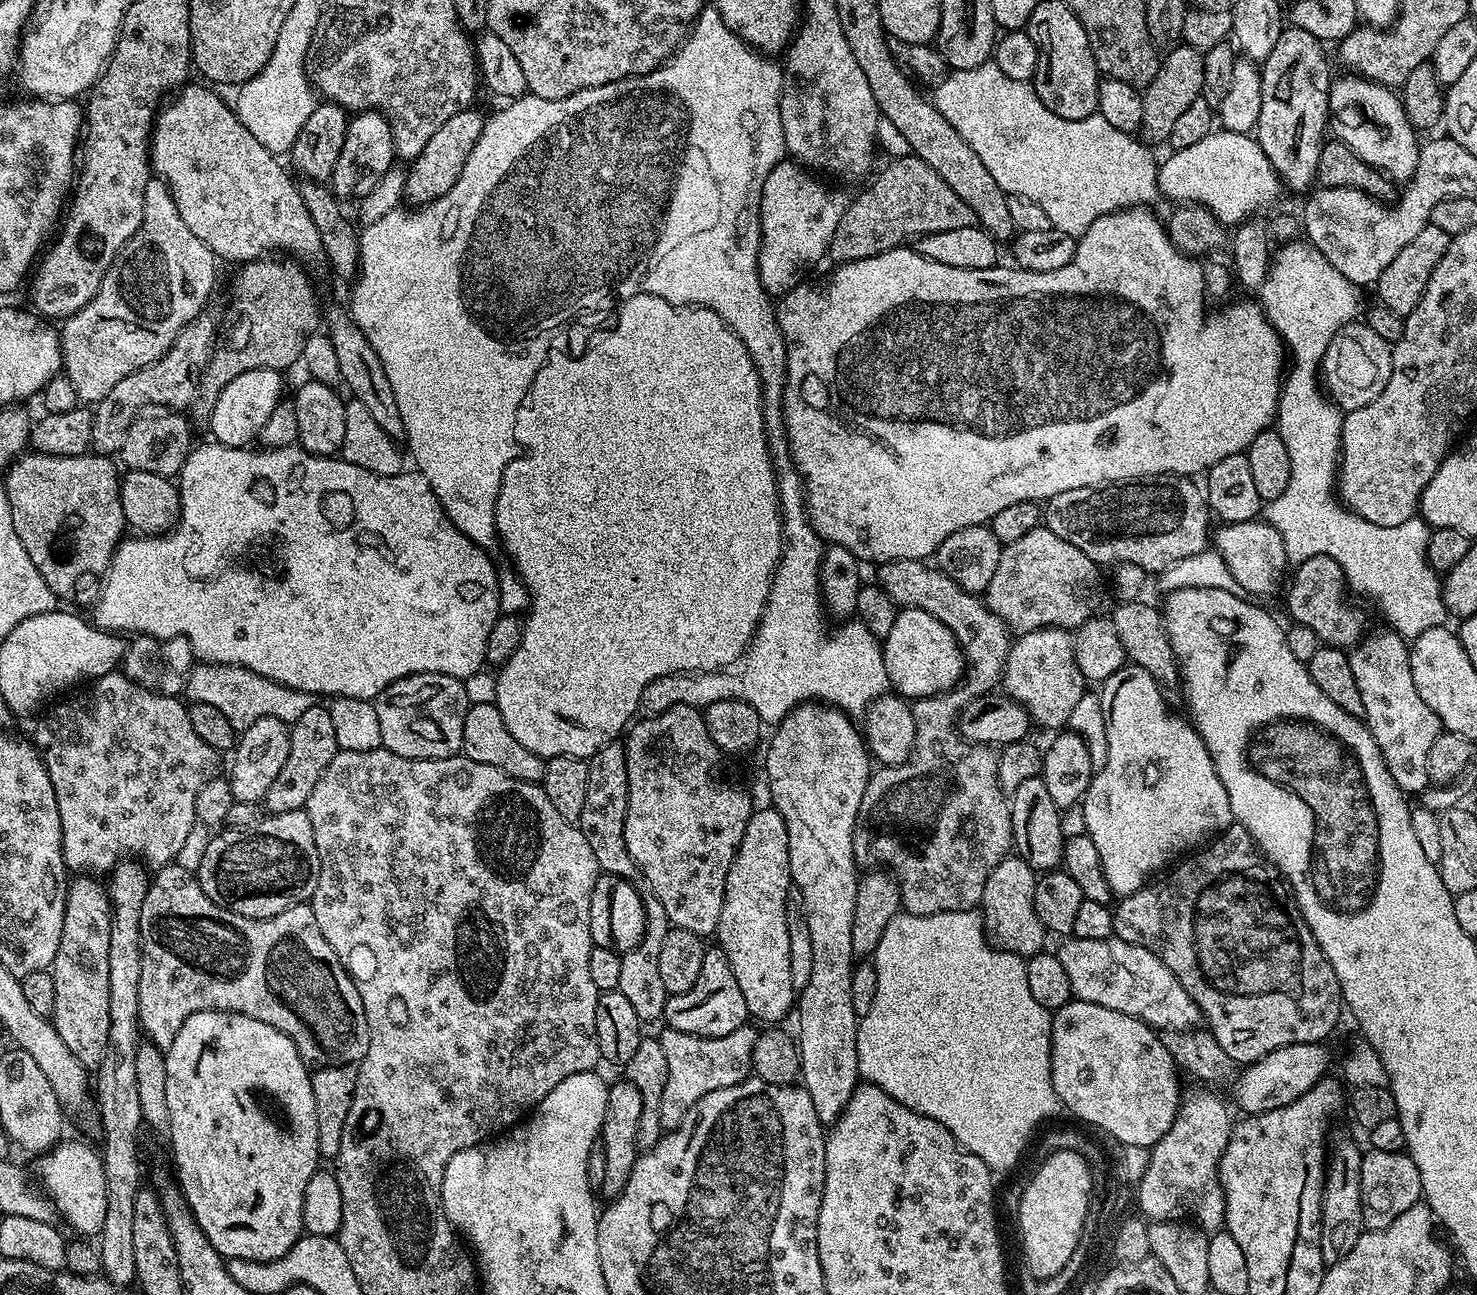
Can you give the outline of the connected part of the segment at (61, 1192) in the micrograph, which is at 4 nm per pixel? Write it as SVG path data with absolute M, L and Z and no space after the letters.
M64 1138L47 1149L39 1160L39 1183L56 1203L57 1213L62 1220L76 1231L73 1233L84 1238L95 1237L102 1230L102 1221L106 1219L106 1174L101 1153L80 1140Z

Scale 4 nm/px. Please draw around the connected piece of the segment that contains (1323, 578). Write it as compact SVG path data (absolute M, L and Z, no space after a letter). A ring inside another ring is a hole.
M1315 556L1295 565L1291 573L1292 585L1288 588L1288 612L1292 620L1317 635L1321 645L1351 650L1369 631L1368 616L1356 604L1348 601L1349 589L1344 582L1344 571L1334 558ZM1296 571L1296 573L1294 573Z

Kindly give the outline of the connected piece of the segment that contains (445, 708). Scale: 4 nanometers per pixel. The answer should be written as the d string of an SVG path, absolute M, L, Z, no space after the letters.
M408 675L390 684L374 703L382 733L382 746L406 758L433 760L457 755L462 750L463 723L472 698L459 677L450 675Z

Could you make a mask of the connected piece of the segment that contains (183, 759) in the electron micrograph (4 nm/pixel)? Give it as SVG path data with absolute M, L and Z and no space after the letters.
M117 670L105 676L100 676L87 686L68 694L73 694L73 696L65 695L63 698L57 699L51 705L53 708L50 709L51 707L49 707L43 713L45 716L36 724L34 747L41 758L44 759L44 765L50 774L50 786L54 786L54 798L58 802L58 818L62 826L62 854L64 855L64 865L68 867L69 873L111 873L112 869L127 857L124 856L127 852L132 855L129 857L143 862L149 869L162 869L175 861L176 855L186 843L186 838L189 837L192 829L197 827L194 802L198 802L198 790L202 786L206 786L206 782L221 771L221 753L216 752L214 746L202 742L202 738L198 738L194 726L190 726L190 714L183 699L181 699L182 701L175 700L172 696L163 696L162 693L151 692L150 689L152 688L136 683L123 671Z

